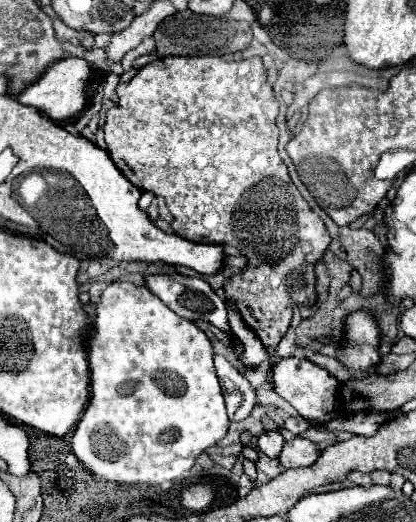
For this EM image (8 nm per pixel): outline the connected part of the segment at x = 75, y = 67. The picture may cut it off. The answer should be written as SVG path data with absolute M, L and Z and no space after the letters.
M66 57L58 63L54 63L52 67L46 69L46 73L36 79L30 87L24 89L22 95L18 95L16 99L22 103L22 105L30 105L30 107L36 107L38 111L42 111L48 119L52 121L66 121L74 115L78 115L84 105L86 105L86 91L88 91L88 83L94 75L94 65L86 59L80 59L80 57Z

